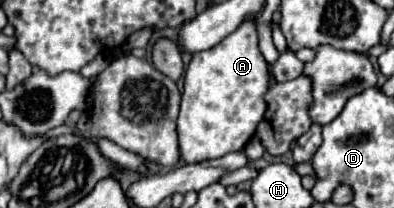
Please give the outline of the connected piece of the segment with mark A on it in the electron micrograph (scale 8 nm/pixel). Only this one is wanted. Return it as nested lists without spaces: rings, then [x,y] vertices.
[[[247,20],[243,22],[233,34],[223,38],[221,44],[203,50],[199,54],[193,54],[191,64],[185,70],[185,92],[181,100],[181,112],[177,120],[177,134],[179,134],[179,148],[181,156],[187,164],[197,164],[203,160],[213,160],[221,158],[229,152],[243,150],[243,146],[249,142],[253,136],[259,120],[263,118],[263,92],[269,88],[269,72],[267,72],[267,62],[263,54],[259,52],[257,44],[257,30],[255,22]]]

